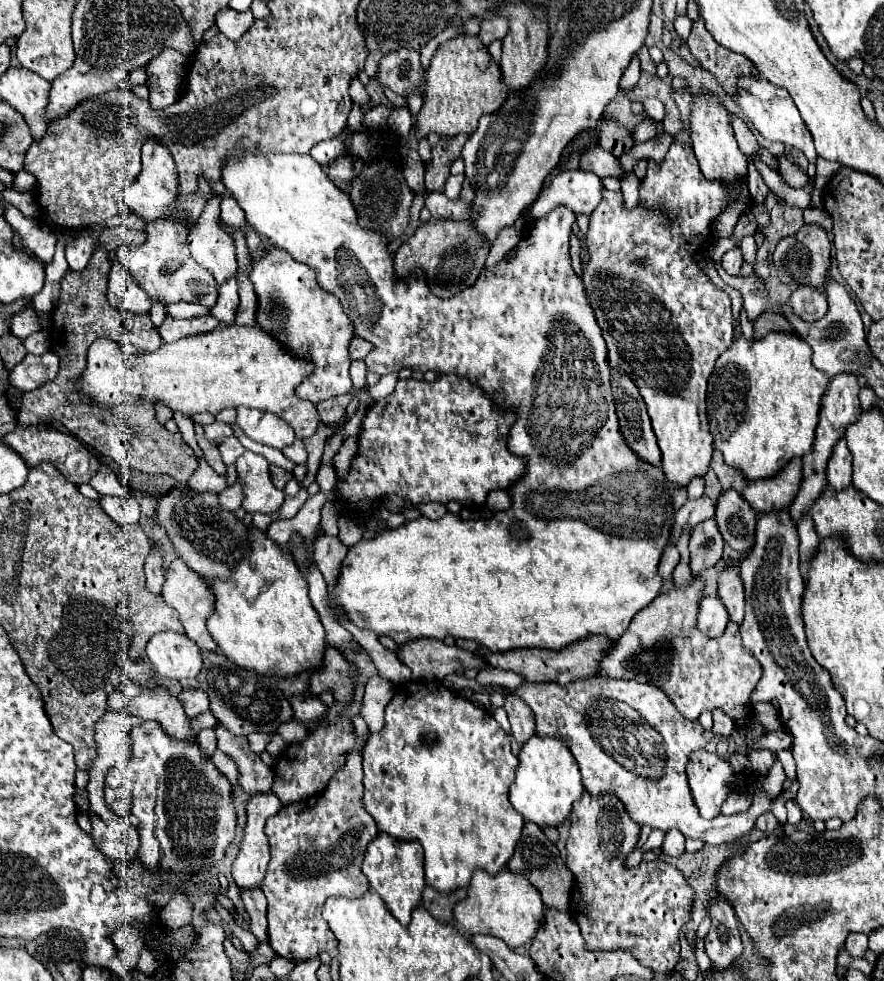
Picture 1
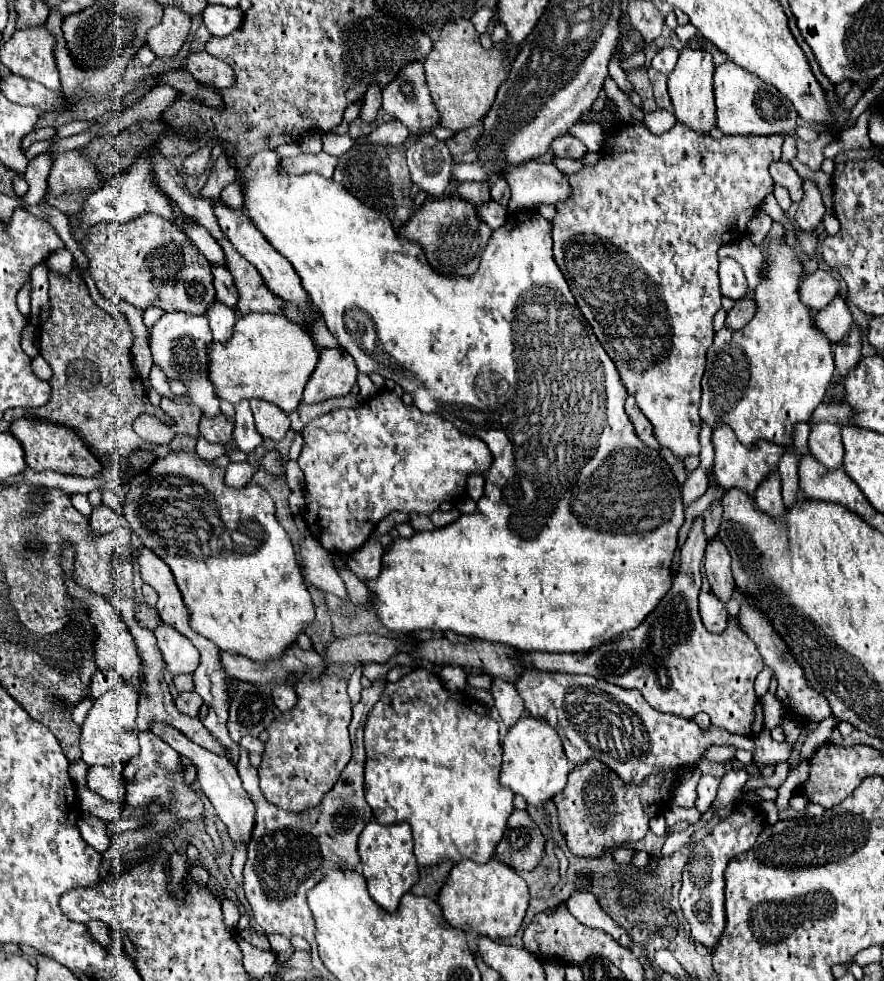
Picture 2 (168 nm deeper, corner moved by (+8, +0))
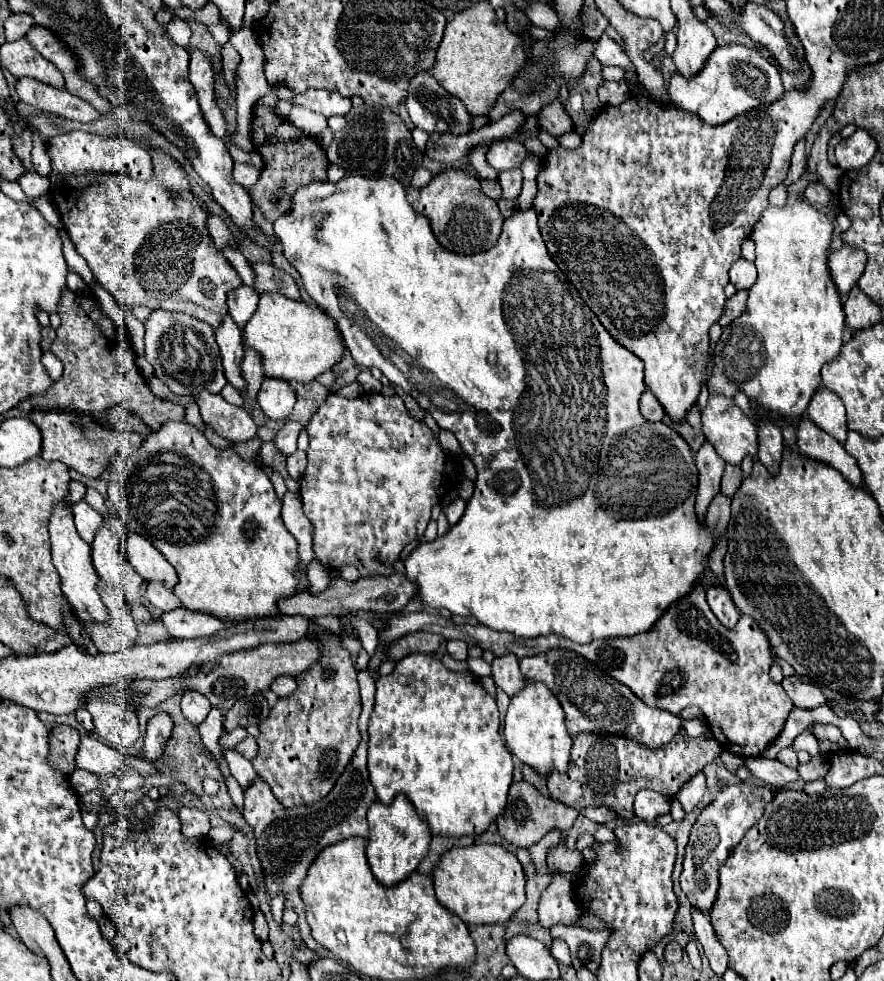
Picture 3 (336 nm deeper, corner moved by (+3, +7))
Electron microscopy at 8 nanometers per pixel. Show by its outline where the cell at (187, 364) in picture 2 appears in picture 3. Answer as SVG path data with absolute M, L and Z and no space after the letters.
M154 310L146 320L146 358L156 370L156 376L174 392L174 394L190 394L198 396L198 392L208 390L212 394L220 394L226 386L226 376L222 368L220 348L214 338L214 330L210 324L184 314L184 312L168 312Z

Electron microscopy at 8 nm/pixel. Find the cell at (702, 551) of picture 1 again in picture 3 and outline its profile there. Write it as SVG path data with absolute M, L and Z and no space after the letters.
M732 464L726 466L724 470L724 476L722 476L722 486L720 486L720 492L724 496L734 496L736 490L740 488L740 482L742 482L742 472L740 472L740 466L732 468Z

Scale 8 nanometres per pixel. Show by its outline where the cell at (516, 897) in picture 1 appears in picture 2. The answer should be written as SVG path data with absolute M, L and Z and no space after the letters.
M493 857L483 865L465 859L451 869L437 895L437 903L451 927L475 931L497 941L513 937L519 931L529 905L529 891L523 877L515 869L499 863L499 859Z

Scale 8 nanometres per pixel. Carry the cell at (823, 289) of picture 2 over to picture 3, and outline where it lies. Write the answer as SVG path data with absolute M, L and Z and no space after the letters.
M842 246L836 252L830 252L828 256L828 270L832 276L832 282L840 294L846 294L850 288L856 286L858 278L864 272L866 256L860 250Z

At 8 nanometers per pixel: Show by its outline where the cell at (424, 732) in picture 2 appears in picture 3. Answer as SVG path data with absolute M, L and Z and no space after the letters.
M432 654L406 656L404 660L400 660L396 664L396 668L390 676L382 676L376 682L376 706L374 706L374 712L372 712L370 722L368 722L368 736L370 736L370 742L368 742L368 772L370 772L370 782L376 790L378 800L382 804L392 804L396 794L406 794L410 798L410 802L414 804L418 816L422 820L426 820L432 834L454 836L454 838L480 836L482 832L488 830L488 826L496 820L496 816L500 816L504 812L506 800L508 800L508 790L510 790L510 784L512 784L514 762L512 762L512 754L508 752L504 740L500 738L500 722L498 722L496 700L484 692L484 688L478 684L478 680L474 676L456 674L456 672L444 668L444 664L440 660L436 660Z

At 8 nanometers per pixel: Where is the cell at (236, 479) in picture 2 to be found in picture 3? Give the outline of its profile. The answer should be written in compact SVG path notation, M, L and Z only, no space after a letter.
M288 420L286 424L284 424L284 428L274 436L274 446L278 448L278 452L280 454L284 454L284 456L290 456L292 452L296 452L296 438L298 438L298 432L300 432L300 424L298 422L292 422L292 420Z

